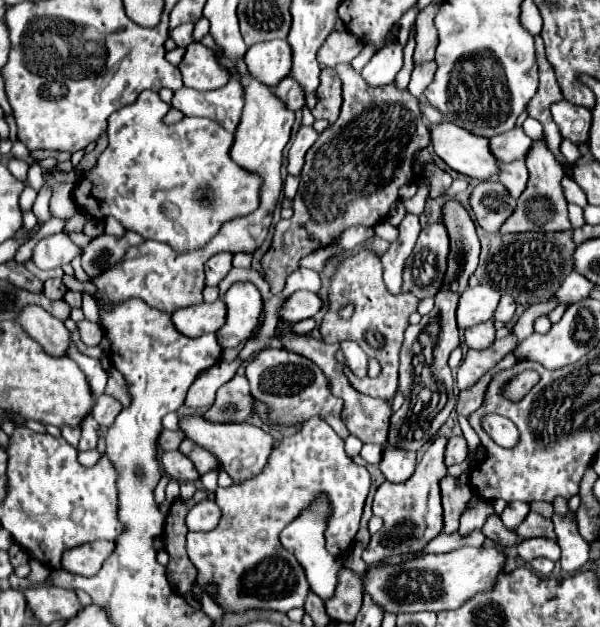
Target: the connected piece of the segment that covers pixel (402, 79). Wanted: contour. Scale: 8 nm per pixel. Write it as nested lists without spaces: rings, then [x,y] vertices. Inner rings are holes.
[[[415,24],[411,26],[411,33],[409,35],[408,41],[406,45],[404,46],[404,65],[399,71],[399,73],[396,75],[396,85],[399,87],[399,89],[407,89],[410,77],[411,77],[411,72],[414,67],[413,63],[413,53],[414,49],[416,46],[415,42],[415,35],[416,35],[416,27]]]

